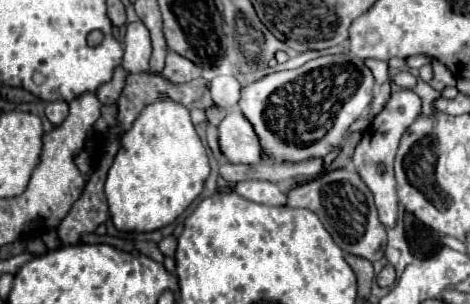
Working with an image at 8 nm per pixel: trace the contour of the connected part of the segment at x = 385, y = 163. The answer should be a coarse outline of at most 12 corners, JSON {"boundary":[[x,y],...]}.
{"boundary":[[393,92],[363,132],[353,168],[381,224],[397,222],[393,160],[421,98]]}

